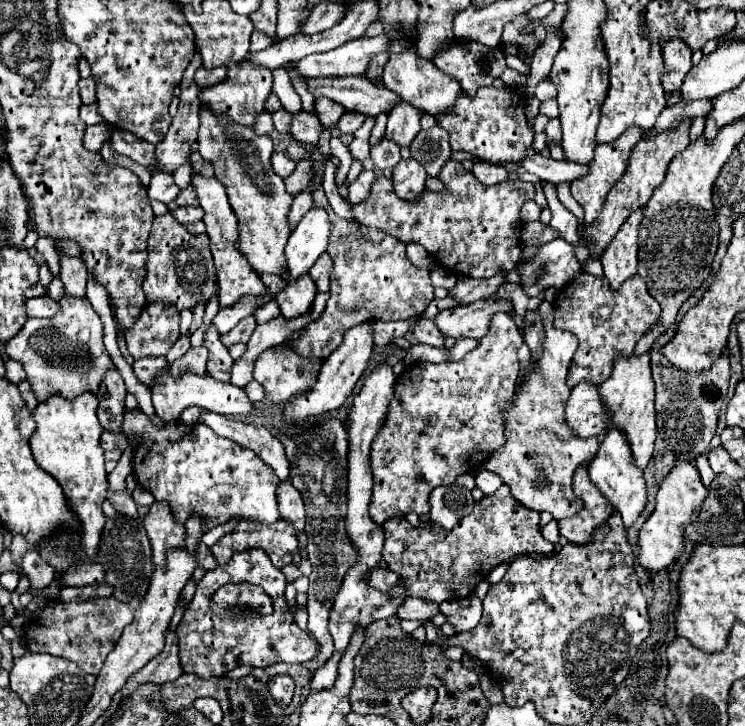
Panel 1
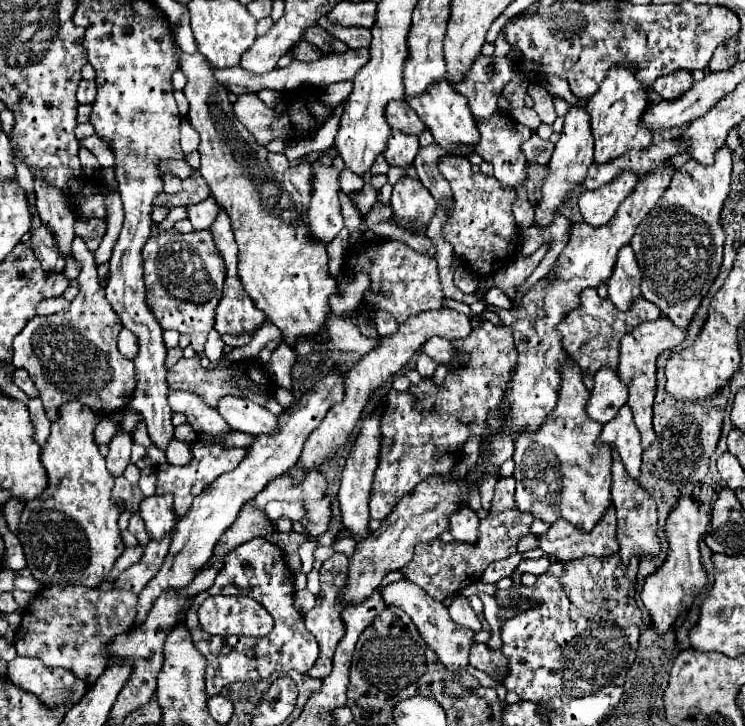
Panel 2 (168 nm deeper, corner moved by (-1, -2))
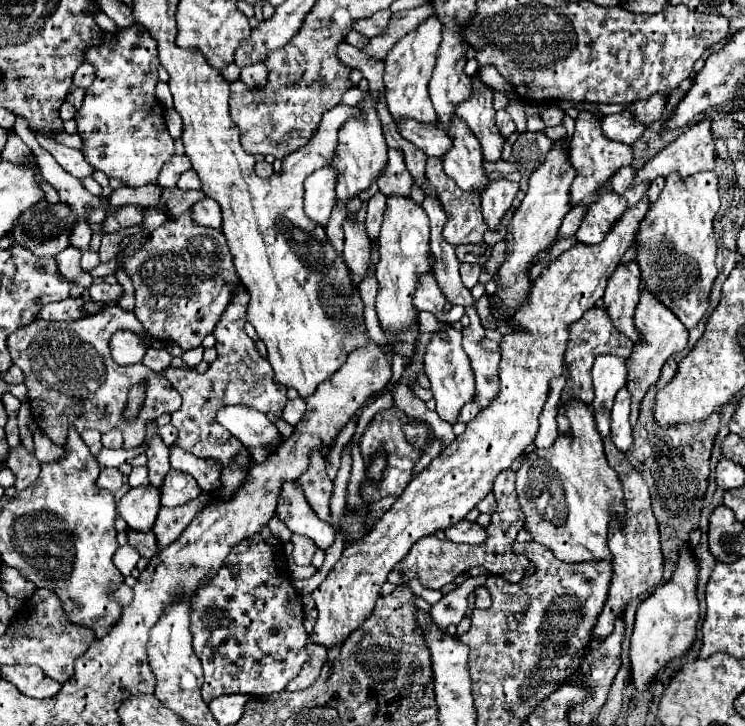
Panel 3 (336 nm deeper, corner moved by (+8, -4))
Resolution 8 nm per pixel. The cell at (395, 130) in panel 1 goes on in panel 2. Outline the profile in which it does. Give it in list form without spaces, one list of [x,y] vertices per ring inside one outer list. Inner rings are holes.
[[[392,129],[392,135],[388,139],[388,147],[384,151],[384,157],[390,165],[400,165],[408,167],[416,153],[418,153],[418,137],[416,135],[404,135],[402,131]]]

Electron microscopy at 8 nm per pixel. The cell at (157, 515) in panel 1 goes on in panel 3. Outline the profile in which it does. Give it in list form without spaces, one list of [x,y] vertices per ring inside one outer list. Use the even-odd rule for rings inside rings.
[[[153,485],[133,487],[119,499],[117,511],[125,519],[129,529],[149,531],[157,519],[159,507],[161,507],[159,499],[161,499],[159,489]]]

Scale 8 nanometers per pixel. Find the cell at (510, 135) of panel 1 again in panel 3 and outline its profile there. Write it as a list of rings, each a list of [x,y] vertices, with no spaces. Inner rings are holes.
[[[505,177],[495,179],[489,183],[489,187],[481,193],[481,207],[483,207],[483,217],[489,225],[491,231],[497,231],[501,225],[501,219],[509,211],[515,195],[519,191],[519,183],[513,183]]]

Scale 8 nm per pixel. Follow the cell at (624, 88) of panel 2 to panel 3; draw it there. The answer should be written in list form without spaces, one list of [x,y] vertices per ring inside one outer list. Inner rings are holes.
[[[581,111],[575,125],[575,135],[571,139],[569,149],[569,163],[577,171],[573,183],[571,183],[571,205],[579,205],[593,193],[597,193],[621,167],[627,167],[633,163],[633,149],[623,143],[615,143],[607,137],[603,137],[599,129],[601,115],[593,115],[589,111]]]

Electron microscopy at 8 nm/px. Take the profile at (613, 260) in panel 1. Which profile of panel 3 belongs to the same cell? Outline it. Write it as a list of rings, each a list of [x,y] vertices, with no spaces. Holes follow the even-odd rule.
[[[637,263],[619,265],[615,273],[609,277],[603,301],[613,325],[625,333],[633,343],[641,341],[639,331],[633,323],[633,313],[639,303],[639,283],[641,271]]]

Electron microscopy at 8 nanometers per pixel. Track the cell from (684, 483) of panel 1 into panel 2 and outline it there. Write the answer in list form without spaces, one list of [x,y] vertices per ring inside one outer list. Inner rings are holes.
[[[680,495],[680,499],[676,501],[676,507],[672,507],[672,515],[668,515],[666,519],[666,529],[664,529],[668,537],[668,557],[654,573],[644,577],[644,587],[642,587],[640,597],[652,615],[656,633],[660,631],[658,635],[664,635],[666,629],[676,623],[678,613],[682,609],[688,609],[692,605],[694,595],[700,593],[708,583],[706,571],[700,563],[698,543],[700,543],[700,537],[708,529],[710,517],[708,513],[700,511],[700,505],[702,503],[698,499],[688,499],[688,495]]]

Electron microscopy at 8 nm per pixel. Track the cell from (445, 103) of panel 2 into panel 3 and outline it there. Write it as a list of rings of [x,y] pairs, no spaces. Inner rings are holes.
[[[453,117],[453,125],[443,129],[453,139],[451,153],[443,157],[445,173],[455,179],[461,189],[481,193],[489,185],[489,179],[483,167],[479,141],[475,141],[475,135],[467,129],[467,125],[463,125],[463,121],[459,121],[459,117]]]

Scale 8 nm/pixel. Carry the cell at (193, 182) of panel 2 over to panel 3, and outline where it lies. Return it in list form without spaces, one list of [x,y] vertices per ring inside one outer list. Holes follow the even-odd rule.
[[[137,205],[121,207],[121,209],[117,209],[117,213],[107,213],[105,231],[115,231],[117,225],[133,227],[133,225],[137,225],[137,221],[141,221],[141,215],[143,215],[143,207],[137,207]]]

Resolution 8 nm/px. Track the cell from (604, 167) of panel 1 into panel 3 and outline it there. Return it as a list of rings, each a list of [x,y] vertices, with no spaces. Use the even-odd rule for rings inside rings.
[[[603,193],[597,197],[597,201],[589,207],[589,213],[585,215],[577,239],[585,245],[597,245],[605,239],[605,235],[613,229],[613,225],[619,221],[619,217],[625,213],[627,201],[625,197],[617,193]]]

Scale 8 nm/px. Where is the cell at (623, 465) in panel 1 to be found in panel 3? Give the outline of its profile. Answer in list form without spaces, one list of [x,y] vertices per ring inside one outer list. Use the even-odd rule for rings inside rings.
[[[627,387],[619,389],[615,397],[615,405],[611,409],[611,439],[617,445],[617,449],[623,453],[633,443],[631,423],[629,423],[629,403],[631,403],[631,393],[627,391]]]

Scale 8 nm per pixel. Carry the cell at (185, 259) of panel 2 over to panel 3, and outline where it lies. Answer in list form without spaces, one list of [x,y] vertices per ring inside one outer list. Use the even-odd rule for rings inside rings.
[[[185,211],[179,217],[171,217],[161,227],[157,227],[149,235],[149,239],[135,251],[131,263],[113,259],[107,263],[100,263],[95,269],[91,269],[91,275],[93,277],[113,275],[117,269],[123,269],[135,285],[137,303],[135,303],[133,313],[143,323],[143,327],[149,331],[149,335],[159,341],[177,343],[185,351],[199,347],[203,337],[213,333],[219,317],[223,315],[223,309],[229,305],[231,297],[235,295],[237,285],[241,283],[239,275],[235,273],[233,257],[227,249],[227,241],[223,237],[223,233],[219,229],[195,225],[195,221],[191,219],[191,211]]]

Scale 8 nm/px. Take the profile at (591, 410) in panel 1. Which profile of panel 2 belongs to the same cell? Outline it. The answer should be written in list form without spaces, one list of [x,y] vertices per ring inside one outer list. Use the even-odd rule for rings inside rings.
[[[602,367],[594,375],[594,389],[590,391],[586,411],[592,421],[604,425],[616,417],[626,399],[628,399],[626,385],[618,379],[616,371],[610,367]]]

